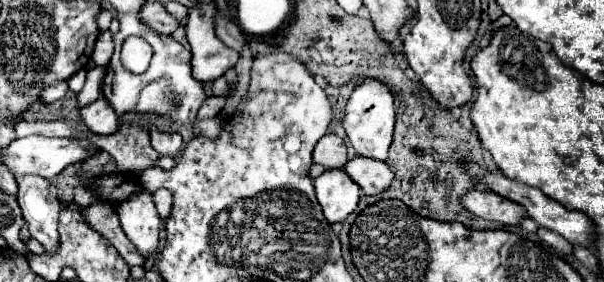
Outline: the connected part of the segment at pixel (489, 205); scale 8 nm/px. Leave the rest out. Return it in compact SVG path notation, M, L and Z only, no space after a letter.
M469 190L461 198L461 206L479 218L495 220L501 224L519 224L527 216L523 212L523 206L519 206L517 202L509 202L507 198L501 198L495 192Z

